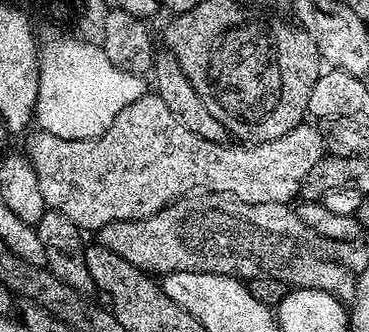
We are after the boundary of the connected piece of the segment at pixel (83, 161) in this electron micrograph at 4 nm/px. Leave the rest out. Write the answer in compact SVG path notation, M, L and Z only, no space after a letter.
M153 94L136 98L124 106L105 134L94 140L56 138L56 134L41 130L35 133L30 140L28 155L38 171L40 190L47 209L64 214L64 218L72 218L80 230L106 228L109 224L122 224L125 220L147 220L195 190L220 192L246 204L290 204L293 196L301 193L302 183L308 179L312 166L321 160L328 148L323 133L319 129L317 132L310 122L297 124L288 130L288 134L275 140L247 144L208 142L208 138L192 134L192 130L188 130L188 126L184 126L184 122L180 122L168 106L164 106L164 98Z

